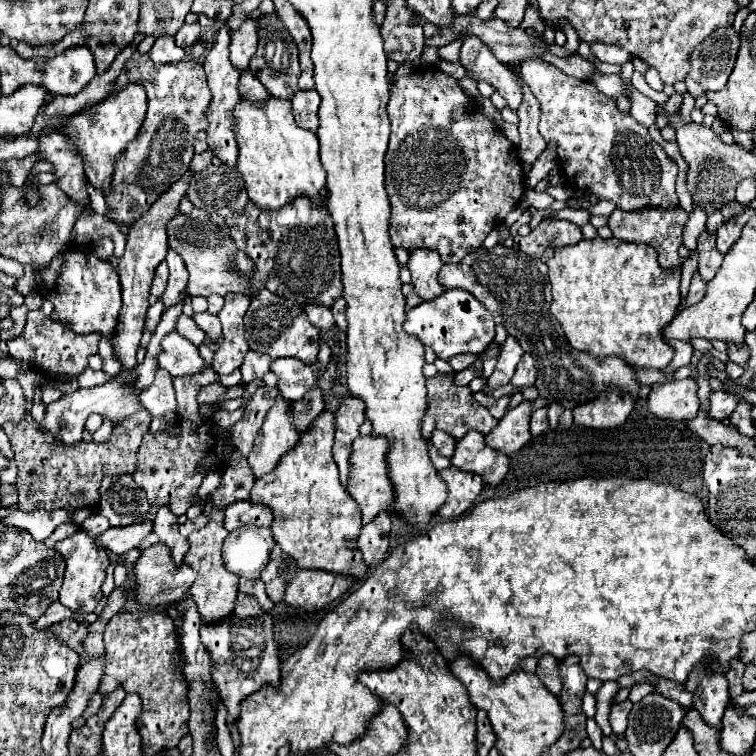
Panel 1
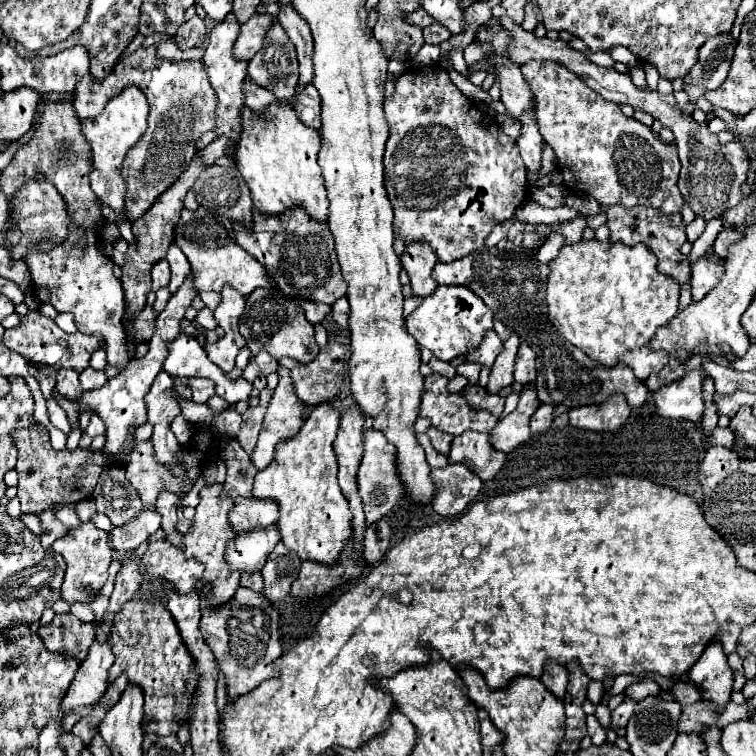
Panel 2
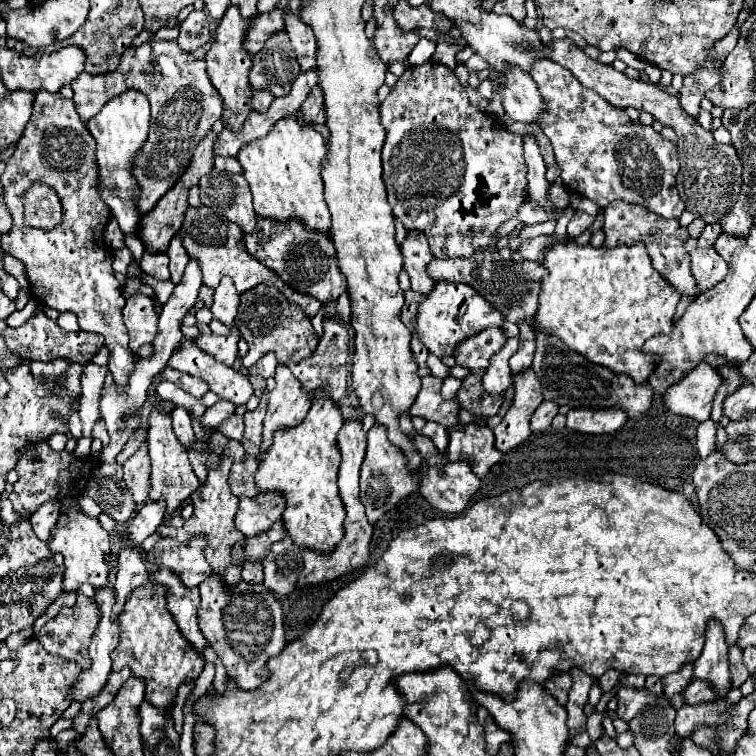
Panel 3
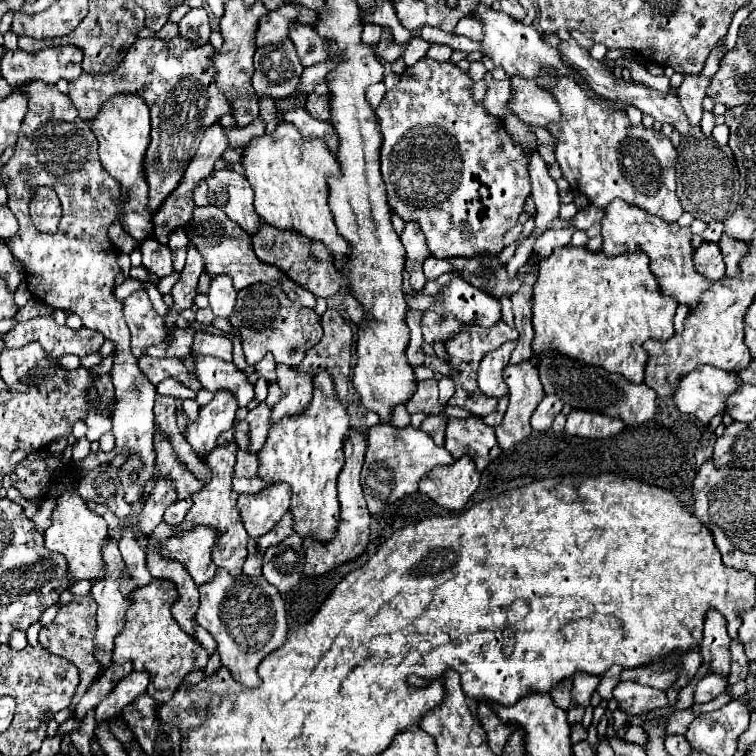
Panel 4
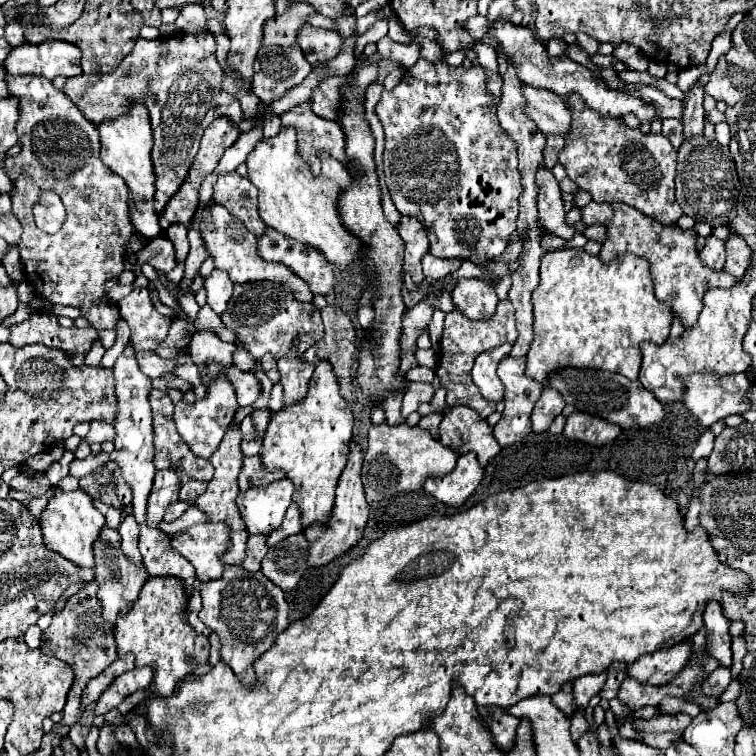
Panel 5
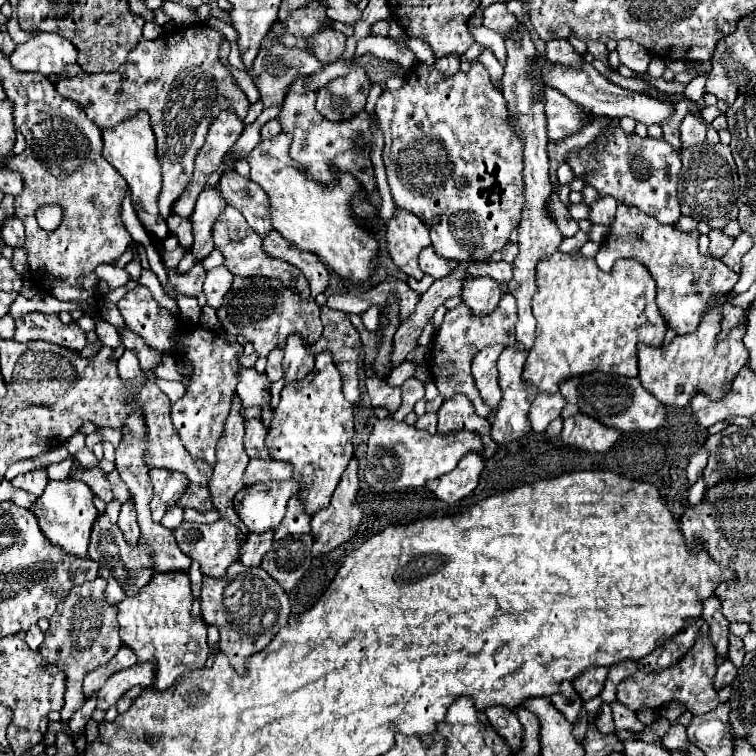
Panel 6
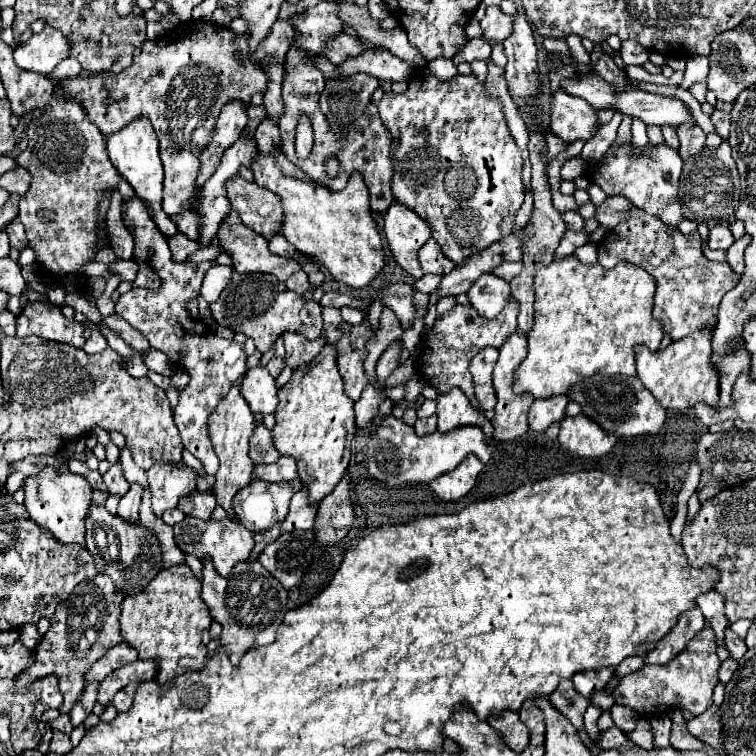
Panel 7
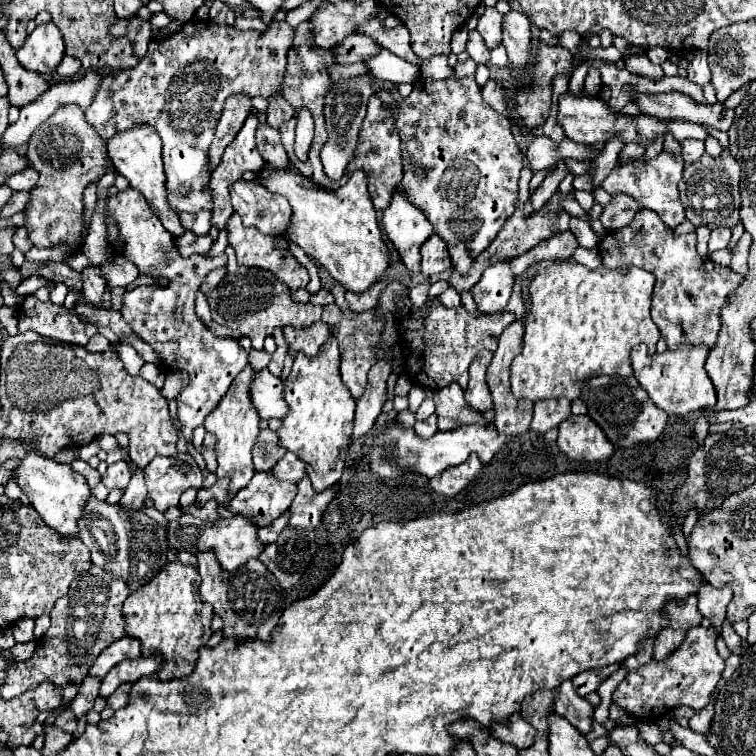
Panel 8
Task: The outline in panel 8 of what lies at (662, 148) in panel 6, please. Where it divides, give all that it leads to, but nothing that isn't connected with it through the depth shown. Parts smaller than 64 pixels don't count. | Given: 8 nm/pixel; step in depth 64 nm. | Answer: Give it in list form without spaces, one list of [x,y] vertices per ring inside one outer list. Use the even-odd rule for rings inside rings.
[[[660,152],[656,158],[646,162],[642,158],[618,162],[616,168],[610,172],[610,176],[602,182],[602,188],[612,196],[620,192],[634,196],[644,208],[654,210],[664,220],[664,224],[668,224],[670,228],[676,228],[686,218],[684,206],[680,204],[680,196],[678,196],[678,182],[682,180],[682,170],[684,170],[682,156]]]

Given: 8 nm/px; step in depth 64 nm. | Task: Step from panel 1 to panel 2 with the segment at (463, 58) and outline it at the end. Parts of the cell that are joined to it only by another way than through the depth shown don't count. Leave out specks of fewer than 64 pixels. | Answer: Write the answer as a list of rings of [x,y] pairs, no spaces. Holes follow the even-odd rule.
[[[472,42],[472,44],[468,44],[463,50],[464,60],[468,64],[474,64],[478,60],[486,60],[488,58],[488,52],[490,52],[490,48],[486,44]],[[496,58],[494,68],[498,70],[498,78],[500,78],[500,90],[502,90],[500,100],[506,106],[506,112],[514,120],[520,120],[524,112],[530,112],[536,106],[532,88],[528,80],[524,80],[524,74],[520,72],[520,66],[516,62]]]

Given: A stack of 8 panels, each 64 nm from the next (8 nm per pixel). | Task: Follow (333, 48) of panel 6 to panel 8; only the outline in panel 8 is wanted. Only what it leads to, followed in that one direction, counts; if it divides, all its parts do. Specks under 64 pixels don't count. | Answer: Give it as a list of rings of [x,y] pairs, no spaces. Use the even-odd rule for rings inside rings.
[[[366,34],[348,36],[344,42],[340,42],[338,46],[334,46],[334,52],[336,52],[340,64],[366,62],[366,60],[374,58],[380,50],[382,50],[382,46],[374,38],[370,38]]]

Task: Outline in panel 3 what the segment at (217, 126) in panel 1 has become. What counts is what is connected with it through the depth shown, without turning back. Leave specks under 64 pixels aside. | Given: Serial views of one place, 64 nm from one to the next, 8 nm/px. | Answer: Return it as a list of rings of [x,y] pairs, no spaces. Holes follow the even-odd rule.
[[[232,4],[216,28],[216,44],[206,52],[208,76],[214,84],[214,88],[218,90],[218,94],[224,98],[222,120],[224,120],[226,128],[230,128],[234,132],[242,130],[248,114],[252,112],[252,86],[248,82],[248,72],[252,68],[252,56],[244,48],[244,36],[248,32],[246,28],[250,22],[252,22],[252,18],[244,20],[240,16],[240,8],[236,8],[236,4]]]

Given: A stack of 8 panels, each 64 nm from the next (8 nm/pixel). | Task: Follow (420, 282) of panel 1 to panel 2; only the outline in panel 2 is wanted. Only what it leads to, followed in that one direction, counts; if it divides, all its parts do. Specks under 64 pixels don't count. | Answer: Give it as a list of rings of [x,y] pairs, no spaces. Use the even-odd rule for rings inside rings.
[[[412,242],[404,248],[400,260],[402,260],[404,270],[410,276],[412,292],[422,298],[430,296],[438,286],[436,280],[430,276],[434,264],[438,262],[432,248],[428,248],[428,244],[424,244],[424,242]]]

